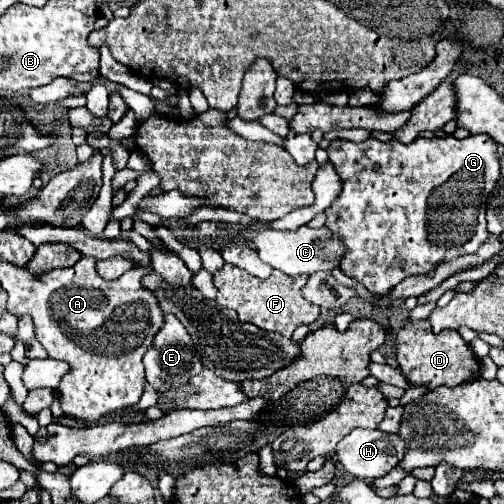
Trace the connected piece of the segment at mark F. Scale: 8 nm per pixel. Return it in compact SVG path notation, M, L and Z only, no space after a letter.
M229 263L213 273L213 285L217 287L217 305L237 311L239 319L245 323L253 323L265 331L277 331L283 337L291 337L299 325L311 325L321 315L321 307L309 303L303 297L301 289L305 287L305 283L307 275L289 277L275 269L269 279L259 279Z

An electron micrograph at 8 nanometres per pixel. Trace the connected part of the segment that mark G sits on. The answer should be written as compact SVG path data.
M445 135L417 139L409 145L397 139L387 143L377 139L367 139L361 143L333 141L327 153L343 179L341 195L325 211L327 227L337 233L349 249L341 261L341 269L375 297L387 295L389 289L397 285L397 251L409 251L405 257L409 261L411 275L423 275L443 261L475 253L479 245L487 241L485 199L501 175L497 143L489 135L469 135L467 139Z

